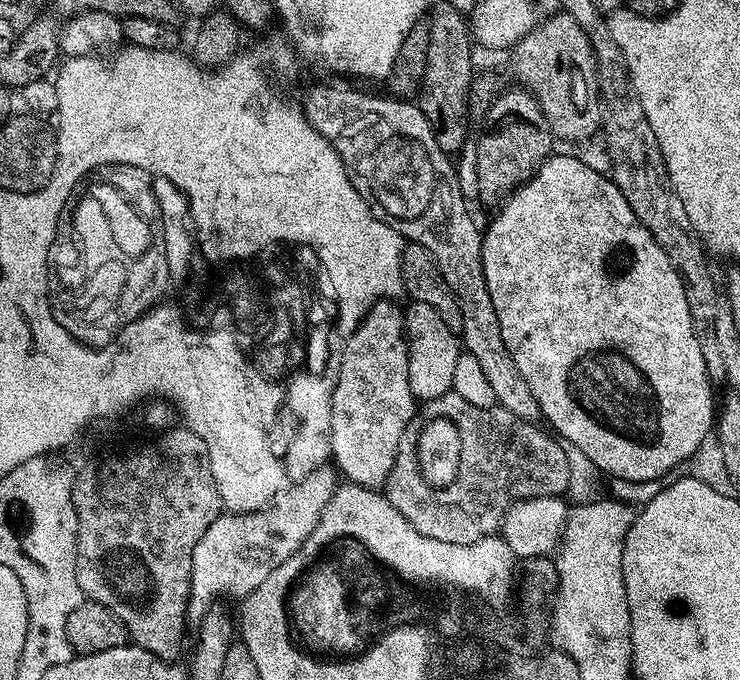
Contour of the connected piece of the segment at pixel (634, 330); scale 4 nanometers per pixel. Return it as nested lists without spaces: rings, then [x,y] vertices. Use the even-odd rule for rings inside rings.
[[[549,156],[543,166],[523,184],[511,189],[510,195],[496,210],[496,217],[489,222],[488,229],[483,229],[480,238],[482,274],[486,274],[486,290],[490,290],[490,302],[494,302],[494,312],[498,314],[502,342],[506,342],[510,358],[514,358],[518,374],[522,374],[526,386],[530,386],[540,407],[541,417],[552,423],[551,431],[560,440],[569,440],[574,446],[578,446],[590,458],[593,466],[603,475],[605,472],[608,478],[644,482],[679,469],[713,431],[714,384],[709,379],[708,367],[702,358],[702,346],[698,346],[698,338],[694,334],[684,283],[678,270],[670,262],[666,250],[662,250],[650,230],[646,230],[646,226],[638,222],[634,210],[630,210],[630,202],[622,198],[622,190],[618,190],[611,175],[604,173],[603,176],[598,169],[591,168],[586,161],[579,160],[576,156]]]

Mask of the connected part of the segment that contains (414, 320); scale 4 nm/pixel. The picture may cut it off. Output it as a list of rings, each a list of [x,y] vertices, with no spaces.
[[[412,300],[409,305],[403,309],[403,314],[404,334],[408,338],[410,390],[420,402],[438,399],[452,391],[448,376],[454,376],[454,362],[458,362],[462,344],[454,329],[442,322],[434,306],[426,306],[426,302],[417,300]]]

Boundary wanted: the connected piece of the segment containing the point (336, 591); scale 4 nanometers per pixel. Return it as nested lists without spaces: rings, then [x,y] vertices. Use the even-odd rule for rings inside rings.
[[[345,531],[329,544],[332,545],[325,550],[324,560],[318,561],[313,568],[311,565],[291,589],[286,601],[288,619],[299,643],[309,653],[327,654],[332,658],[351,658],[365,647],[360,637],[360,628],[356,625],[356,616],[352,613],[354,585],[351,584],[351,572],[358,571],[363,564],[379,565],[380,559],[371,549],[368,539],[355,537]]]

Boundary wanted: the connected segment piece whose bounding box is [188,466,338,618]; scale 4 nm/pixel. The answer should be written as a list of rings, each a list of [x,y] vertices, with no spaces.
[[[323,466],[315,469],[309,476],[306,476],[301,482],[293,485],[292,488],[288,488],[286,491],[280,493],[271,505],[258,512],[241,512],[239,514],[221,514],[217,520],[210,522],[210,530],[206,530],[206,534],[202,534],[202,538],[198,538],[198,546],[194,548],[194,554],[192,555],[192,594],[188,598],[188,615],[192,618],[203,617],[204,613],[209,608],[213,607],[217,603],[216,600],[219,596],[237,596],[237,598],[243,598],[249,596],[254,590],[258,590],[258,586],[262,586],[262,582],[266,582],[266,578],[270,578],[270,574],[278,566],[282,566],[282,562],[286,562],[286,558],[290,558],[296,552],[301,551],[308,544],[308,536],[311,532],[316,531],[318,522],[322,518],[322,514],[326,510],[326,506],[330,502],[330,498],[337,495],[338,488],[336,489],[336,480],[338,481],[338,472],[335,467]]]

